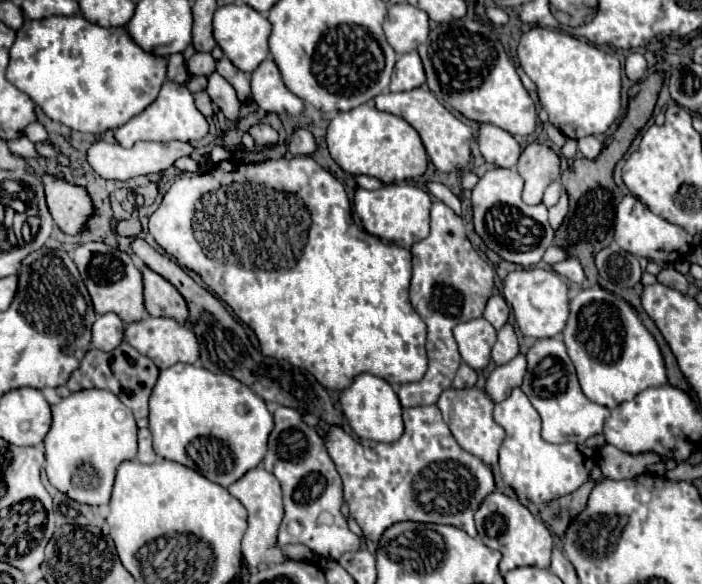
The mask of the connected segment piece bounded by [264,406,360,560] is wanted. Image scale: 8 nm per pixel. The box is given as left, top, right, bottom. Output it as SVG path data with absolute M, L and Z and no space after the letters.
M286 406L276 408L264 468L282 484L284 518L278 530L280 546L304 544L316 556L332 560L340 560L342 554L356 552L360 548L360 538L348 528L346 518L340 512L340 506L344 504L342 480L332 458L328 456L324 438L302 420L298 410Z

